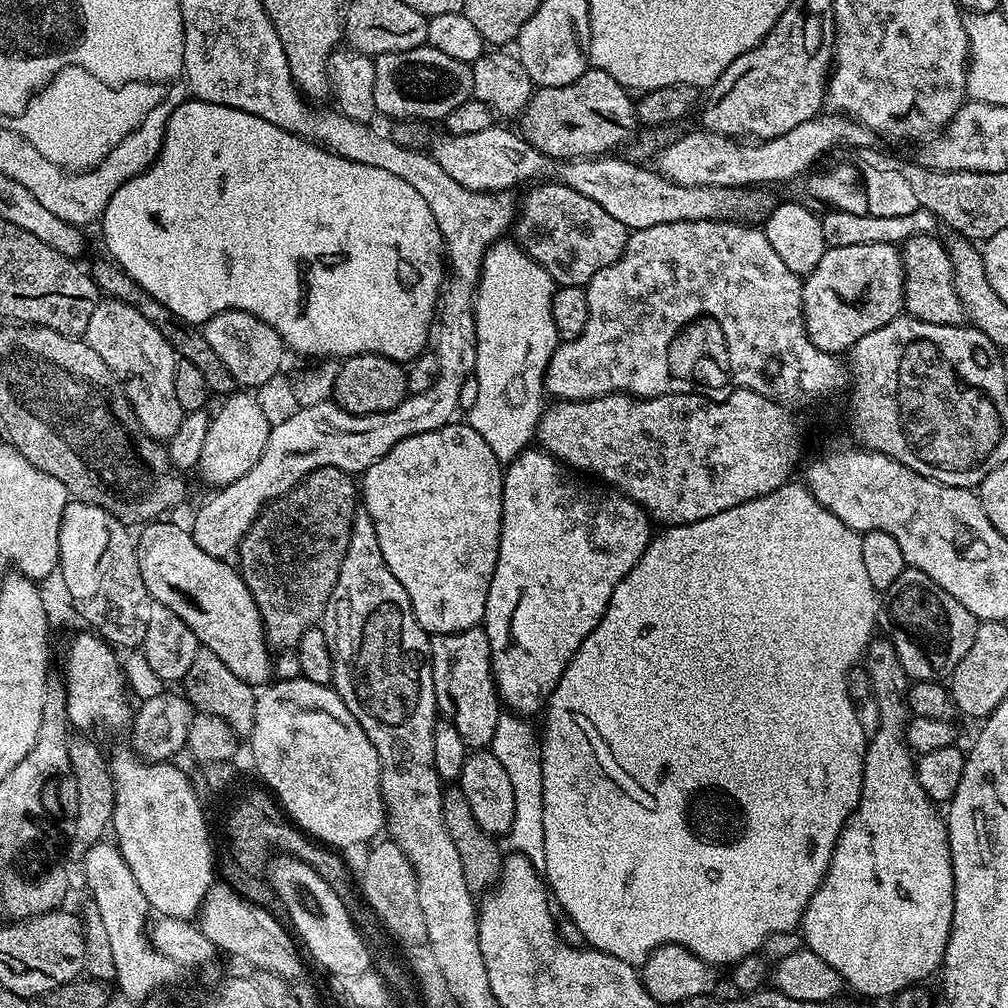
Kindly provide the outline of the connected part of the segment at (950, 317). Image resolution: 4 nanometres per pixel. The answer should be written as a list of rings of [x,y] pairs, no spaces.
[[[935,235],[915,236],[904,241],[900,257],[904,263],[904,308],[907,315],[915,316],[917,320],[922,322],[930,322],[931,324],[945,324],[946,326],[954,326],[955,324],[963,325],[966,317],[964,315],[964,307],[958,298],[958,290],[954,286],[954,272],[952,263],[948,258],[948,249],[943,243],[936,241]]]

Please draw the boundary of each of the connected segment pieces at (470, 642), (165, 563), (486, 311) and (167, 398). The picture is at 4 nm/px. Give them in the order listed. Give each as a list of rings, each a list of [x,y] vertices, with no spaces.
[[[483,627],[467,628],[461,632],[433,635],[432,677],[439,715],[448,720],[462,734],[465,744],[472,750],[484,750],[494,738],[494,726],[502,715],[502,701],[492,677],[490,642]]]
[[[164,522],[149,523],[135,541],[149,597],[174,610],[194,630],[197,641],[214,650],[238,678],[253,686],[263,685],[269,679],[267,676],[273,675],[274,660],[271,655],[268,657],[270,645],[264,638],[264,623],[246,582],[233,565],[231,568],[228,562],[206,554],[187,527],[160,523]]]
[[[501,238],[497,240],[484,254],[484,264],[480,267],[480,285],[476,287],[476,345],[478,346],[478,358],[476,359],[476,371],[474,373],[476,401],[473,402],[472,409],[469,410],[468,416],[466,416],[466,422],[471,428],[478,430],[478,434],[482,434],[482,438],[486,438],[490,450],[494,450],[494,454],[502,462],[515,460],[521,452],[525,451],[533,443],[536,435],[536,424],[540,420],[542,411],[540,399],[545,399],[546,396],[544,391],[544,372],[548,369],[548,363],[558,343],[554,316],[552,314],[552,296],[555,294],[557,287],[558,285],[553,280],[551,274],[537,260],[530,258],[527,252],[511,239]]]
[[[104,298],[94,314],[90,314],[90,326],[86,333],[89,346],[98,358],[102,358],[102,362],[106,362],[106,366],[110,366],[116,379],[123,383],[130,406],[145,434],[153,440],[168,442],[183,422],[185,412],[174,391],[171,371],[163,372],[158,365],[152,364],[150,357],[144,356],[144,336],[155,337],[154,326],[150,326],[150,322],[146,322],[134,306],[126,306],[126,302]]]

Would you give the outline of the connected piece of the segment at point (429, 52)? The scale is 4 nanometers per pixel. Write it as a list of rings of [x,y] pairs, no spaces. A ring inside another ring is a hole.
[[[427,46],[414,50],[402,50],[375,57],[374,106],[381,117],[393,116],[392,120],[443,121],[452,111],[467,100],[473,99],[472,66],[449,58],[442,50]]]

